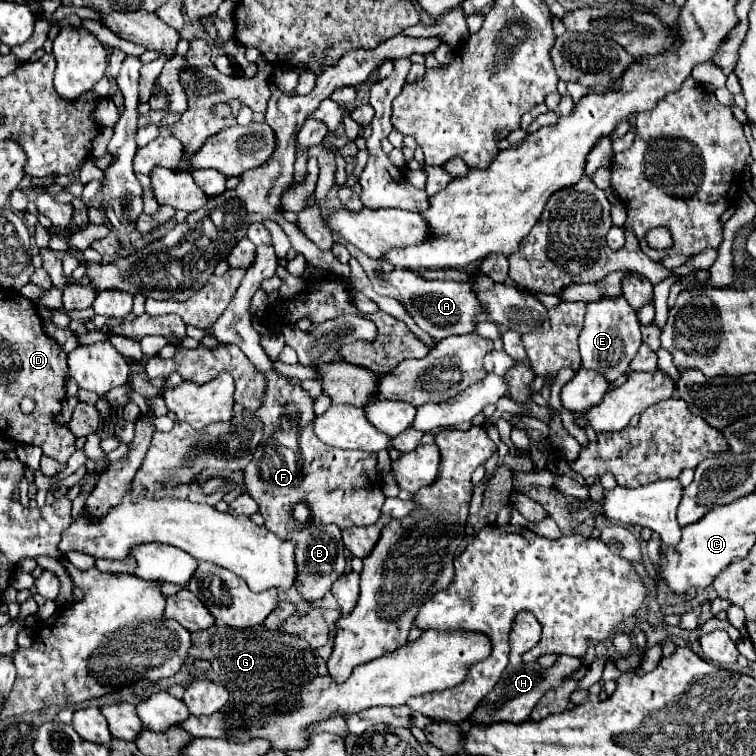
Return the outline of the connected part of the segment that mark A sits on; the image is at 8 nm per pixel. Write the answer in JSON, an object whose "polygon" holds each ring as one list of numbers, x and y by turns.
{"polygon":[[393,269,391,273,377,271,377,277,399,289,401,303,411,313,413,321,429,333,435,341,441,341,449,335,461,335,475,331,475,323,479,313,485,313,477,297,471,293,471,287,467,283,455,283,455,281,425,281,417,277,409,269]]}

